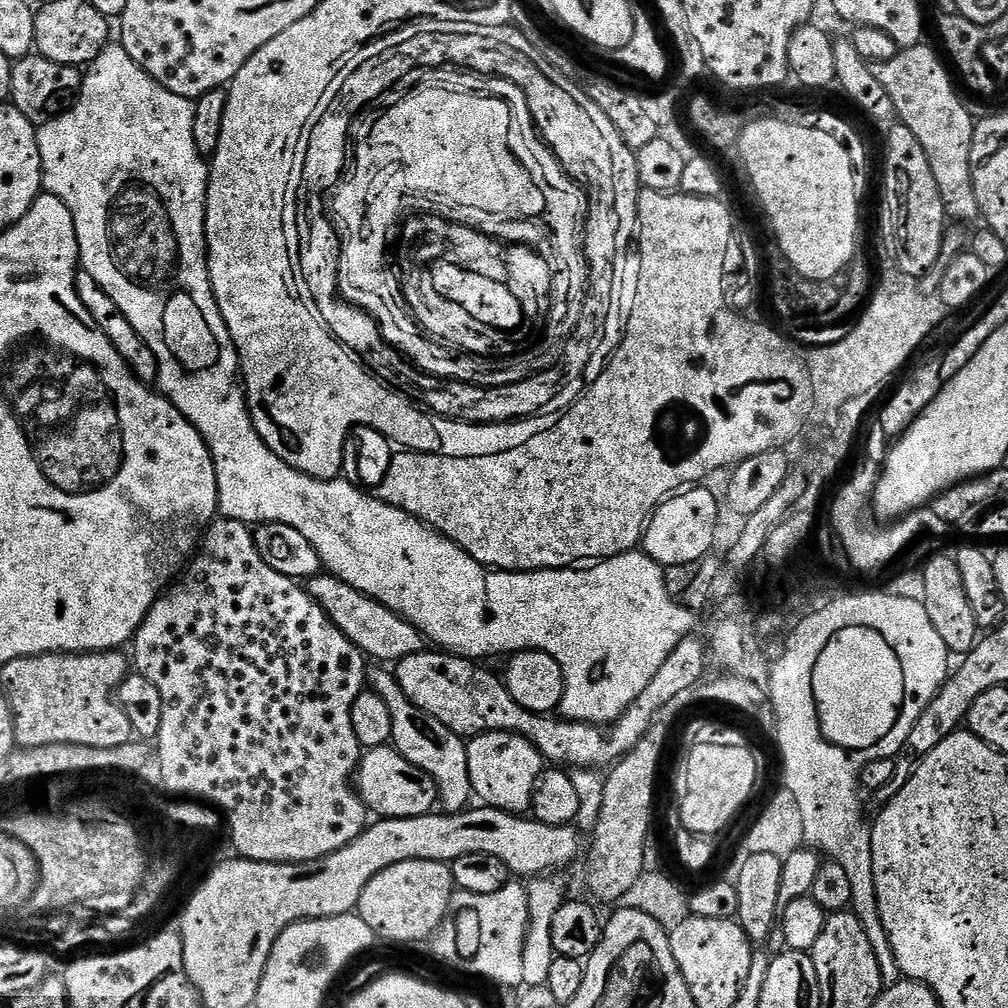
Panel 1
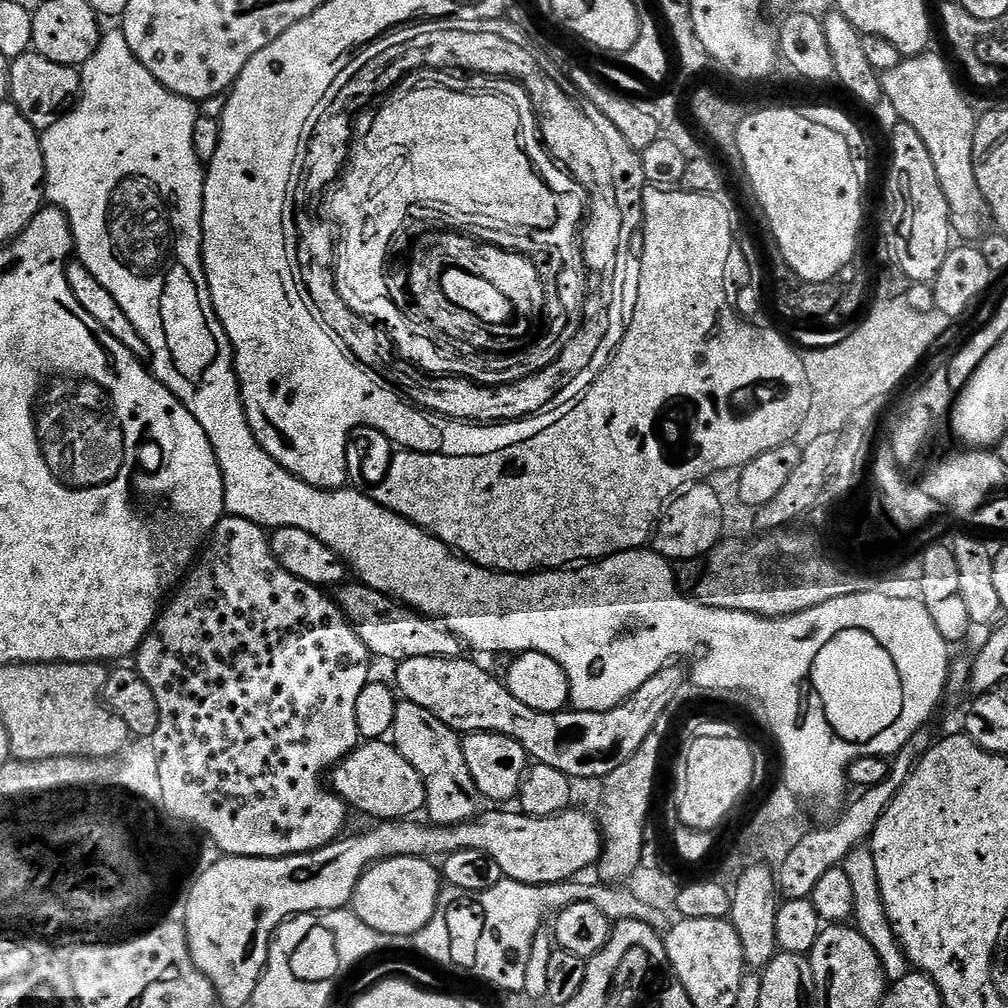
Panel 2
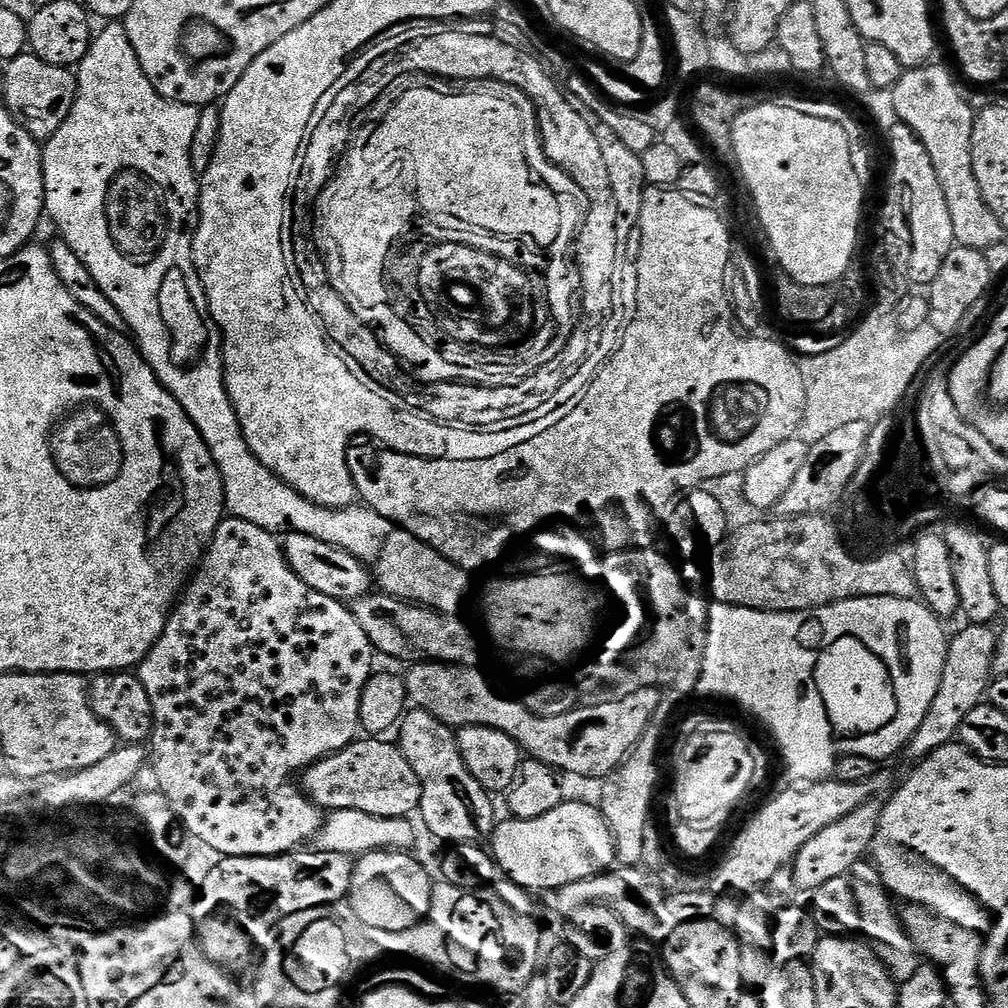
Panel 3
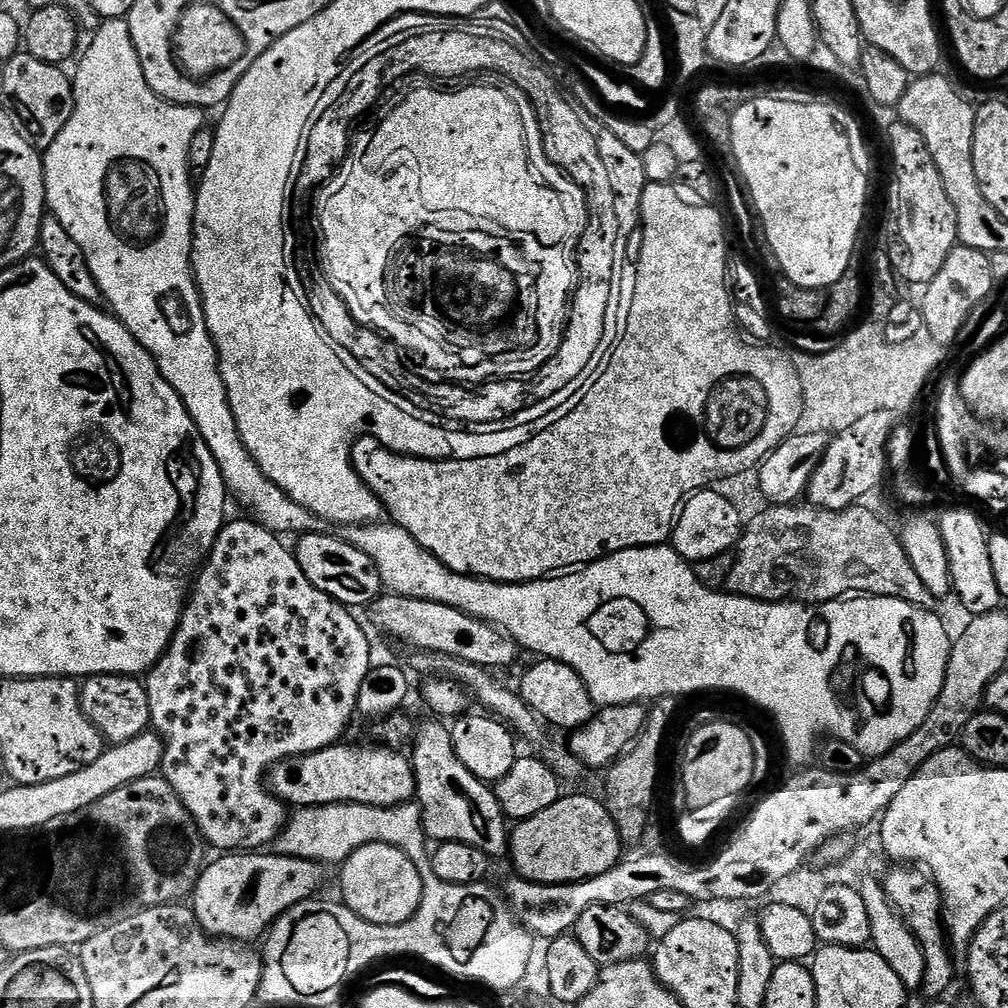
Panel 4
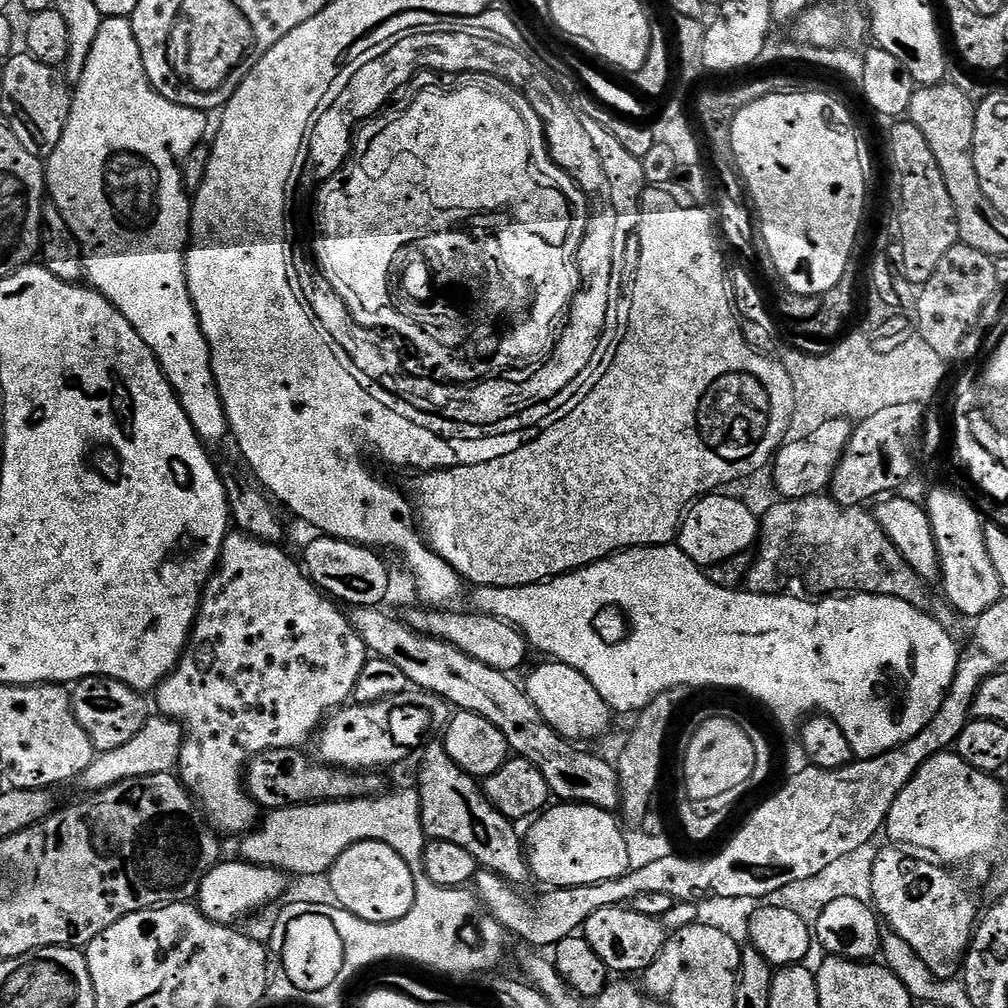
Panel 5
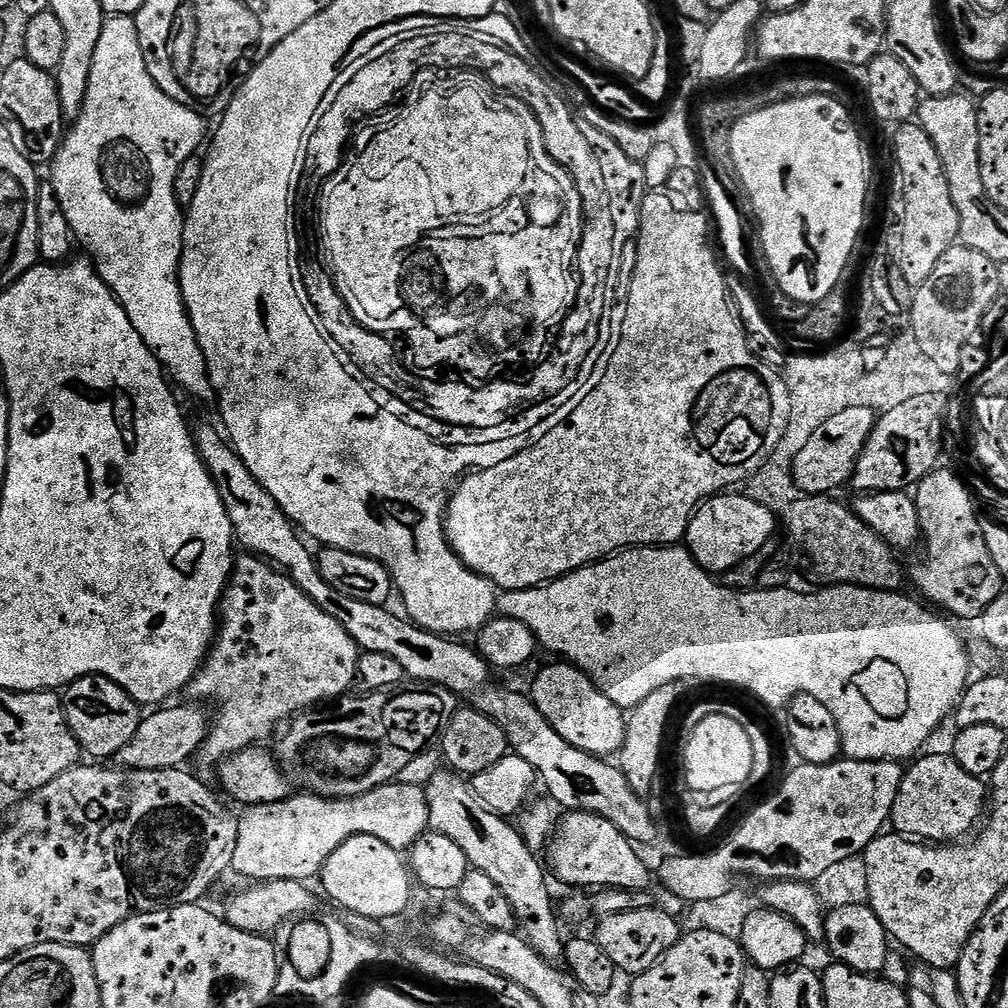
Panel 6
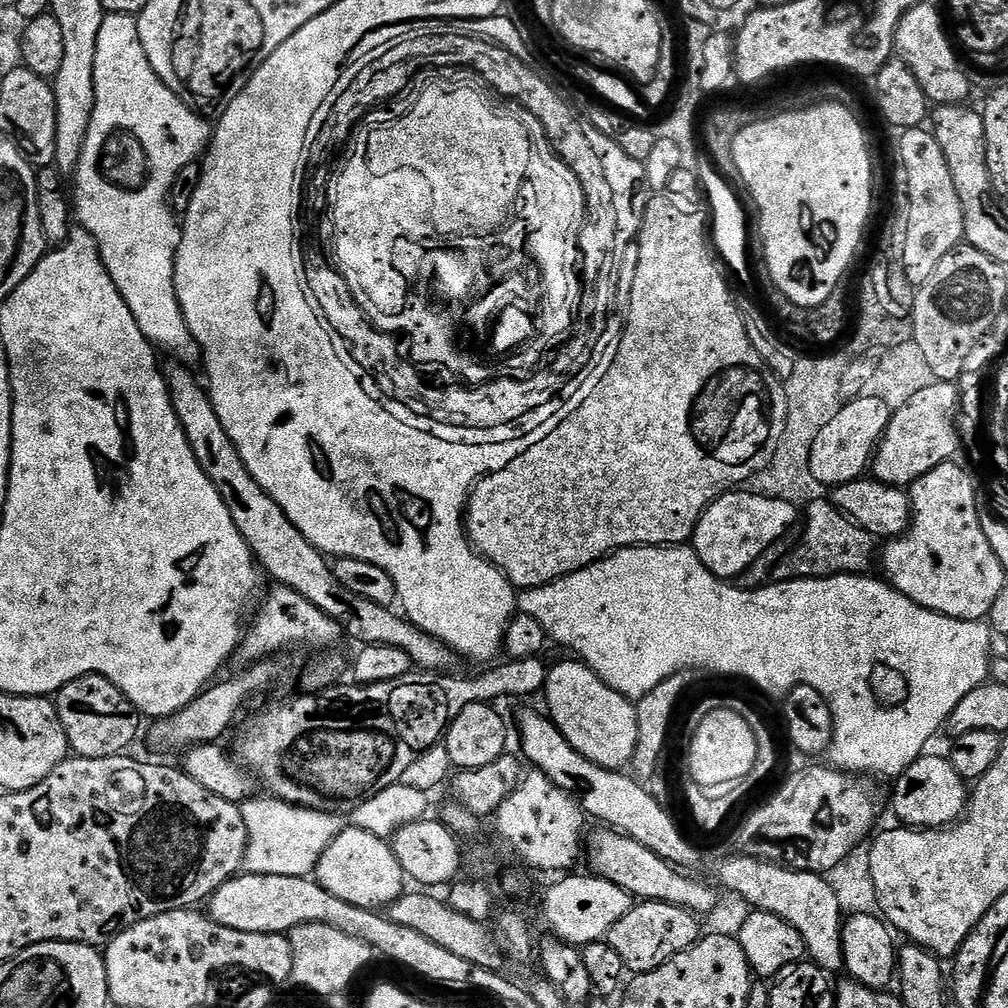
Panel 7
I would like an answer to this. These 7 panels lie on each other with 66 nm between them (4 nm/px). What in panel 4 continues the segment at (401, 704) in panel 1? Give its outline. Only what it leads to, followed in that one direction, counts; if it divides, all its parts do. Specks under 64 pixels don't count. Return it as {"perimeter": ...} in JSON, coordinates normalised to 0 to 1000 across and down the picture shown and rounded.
{"perimeter":[[[429,712],[426,718],[419,719],[413,726],[407,753],[413,769],[413,794],[426,834],[454,835],[485,851],[505,844],[506,817],[494,800],[492,787],[458,760],[450,744],[448,723],[443,717]]]}

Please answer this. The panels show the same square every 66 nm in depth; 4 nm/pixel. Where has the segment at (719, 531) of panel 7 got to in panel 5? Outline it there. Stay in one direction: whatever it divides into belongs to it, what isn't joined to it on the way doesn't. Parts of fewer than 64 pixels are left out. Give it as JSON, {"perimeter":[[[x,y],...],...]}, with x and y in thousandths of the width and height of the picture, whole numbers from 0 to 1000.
{"perimeter":[[[703,490],[693,493],[680,507],[675,517],[673,542],[689,560],[703,562],[720,558],[728,551],[743,547],[754,531],[754,516],[735,496],[725,490]]]}

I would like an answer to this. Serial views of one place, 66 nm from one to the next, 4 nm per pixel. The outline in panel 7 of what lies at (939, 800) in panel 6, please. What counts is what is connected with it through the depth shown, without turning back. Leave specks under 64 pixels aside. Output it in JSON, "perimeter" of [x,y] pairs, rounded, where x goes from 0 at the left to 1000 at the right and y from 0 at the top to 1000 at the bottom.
{"perimeter":[[[918,748],[900,762],[894,770],[888,771],[889,787],[885,798],[894,818],[916,823],[919,821],[938,821],[957,809],[962,797],[962,782],[946,764],[943,753]]]}

